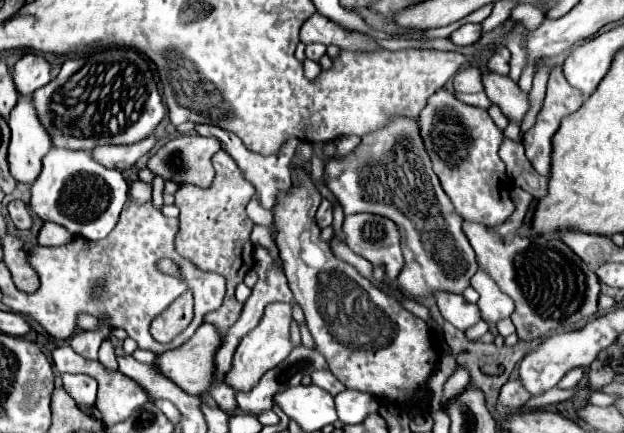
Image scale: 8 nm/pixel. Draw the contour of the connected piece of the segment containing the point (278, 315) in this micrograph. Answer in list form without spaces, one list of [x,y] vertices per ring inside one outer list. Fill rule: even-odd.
[[[273,302],[265,308],[265,314],[257,328],[243,336],[239,342],[235,356],[233,356],[233,366],[227,374],[227,380],[231,380],[231,386],[235,390],[247,390],[257,384],[257,380],[271,368],[279,366],[293,350],[291,342],[291,322],[293,322],[293,304],[291,302]]]

